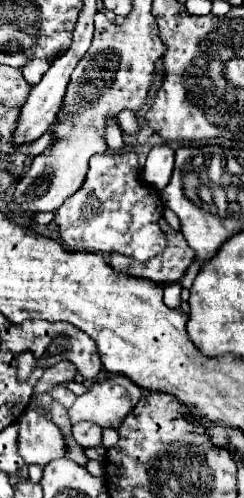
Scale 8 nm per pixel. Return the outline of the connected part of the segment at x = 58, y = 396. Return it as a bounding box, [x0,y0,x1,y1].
[50,385,77,409]

